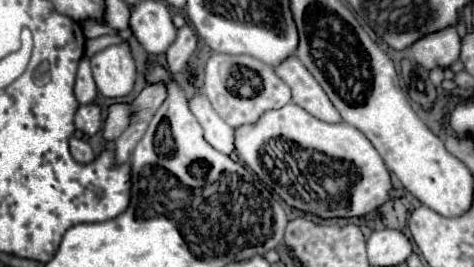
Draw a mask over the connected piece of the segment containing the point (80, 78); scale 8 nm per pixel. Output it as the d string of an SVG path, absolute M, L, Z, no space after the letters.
M86 56L80 60L80 66L78 66L74 94L76 94L76 100L80 104L90 104L96 98L96 84L94 84L94 78L90 72L90 62Z

